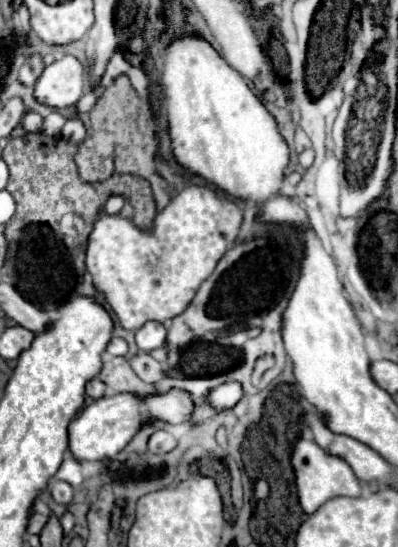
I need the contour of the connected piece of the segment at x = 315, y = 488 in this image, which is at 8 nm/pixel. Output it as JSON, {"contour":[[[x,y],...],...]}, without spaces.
{"contour":[[[307,438],[295,440],[293,454],[291,454],[291,466],[293,466],[293,472],[295,472],[299,504],[307,514],[313,514],[329,498],[335,498],[335,496],[361,496],[361,486],[359,486],[359,480],[353,474],[351,466],[345,460],[327,454],[313,440],[307,440]]]}

